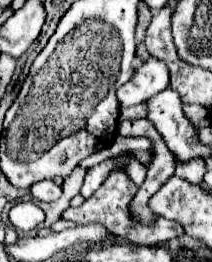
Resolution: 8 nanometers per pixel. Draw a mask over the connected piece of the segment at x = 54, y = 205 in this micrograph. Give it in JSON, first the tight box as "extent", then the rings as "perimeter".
{"extent":[38,194,72,226],"perimeter":[[[62,194],[62,196],[60,196],[60,200],[56,200],[56,202],[50,202],[50,204],[46,204],[46,202],[38,202],[38,206],[46,212],[44,226],[50,226],[52,222],[56,222],[56,220],[62,216],[62,212],[68,208],[70,200],[72,200],[72,196]]]}

